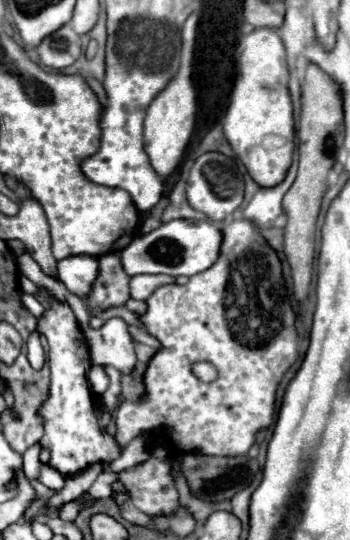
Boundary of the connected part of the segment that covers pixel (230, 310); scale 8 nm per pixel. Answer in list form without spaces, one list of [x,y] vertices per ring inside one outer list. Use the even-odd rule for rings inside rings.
[[[236,218],[230,224],[220,226],[220,230],[220,256],[212,268],[192,276],[186,286],[160,286],[146,300],[146,312],[138,316],[142,328],[162,346],[144,370],[144,394],[140,400],[120,402],[116,410],[116,440],[122,448],[126,448],[136,436],[170,434],[180,454],[196,452],[206,456],[240,456],[250,450],[256,432],[272,424],[276,386],[298,358],[298,332],[294,324],[296,314],[290,304],[278,252],[266,242],[258,226],[252,220]],[[198,360],[206,360],[216,366],[218,378],[214,382],[200,382],[192,374],[192,364]]]

